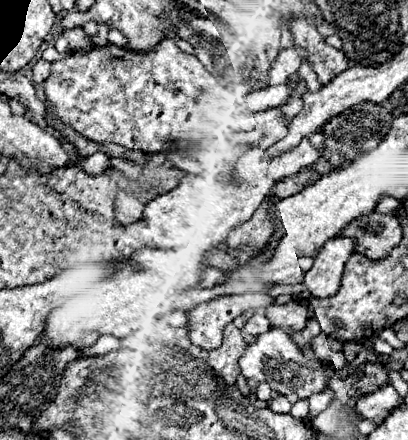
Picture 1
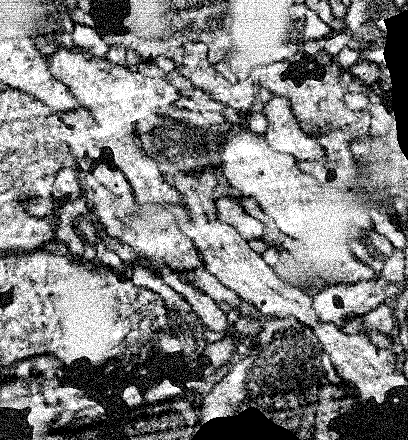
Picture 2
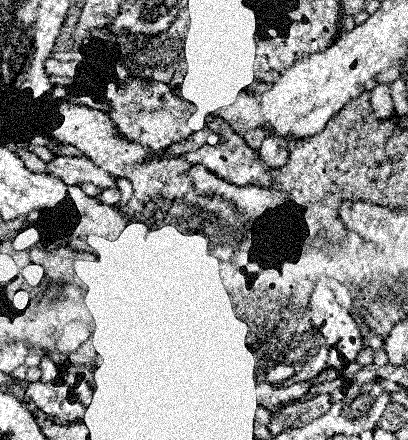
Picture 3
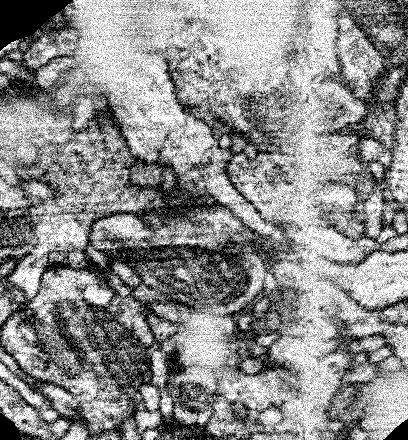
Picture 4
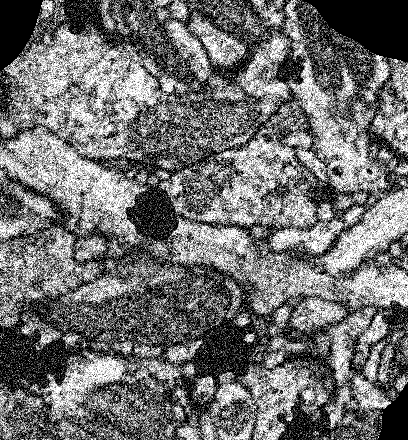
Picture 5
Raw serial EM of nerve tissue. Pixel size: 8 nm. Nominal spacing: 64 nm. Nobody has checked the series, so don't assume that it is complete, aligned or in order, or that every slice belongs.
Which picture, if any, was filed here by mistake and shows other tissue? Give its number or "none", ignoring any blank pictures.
none

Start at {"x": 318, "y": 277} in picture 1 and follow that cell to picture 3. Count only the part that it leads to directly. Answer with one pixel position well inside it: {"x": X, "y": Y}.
{"x": 61, "y": 264}

